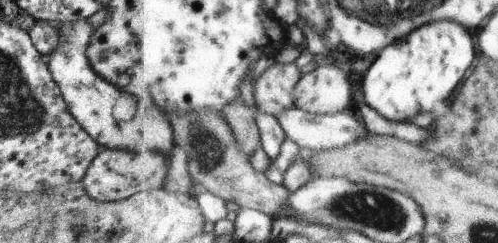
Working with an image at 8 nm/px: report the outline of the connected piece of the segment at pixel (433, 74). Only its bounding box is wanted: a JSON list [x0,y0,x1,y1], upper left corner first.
[362,20,477,124]

